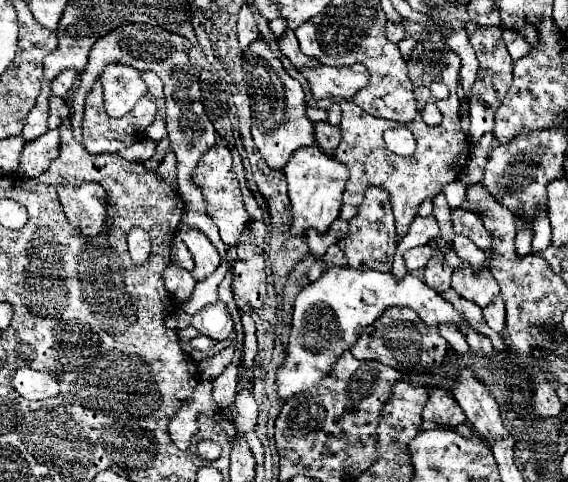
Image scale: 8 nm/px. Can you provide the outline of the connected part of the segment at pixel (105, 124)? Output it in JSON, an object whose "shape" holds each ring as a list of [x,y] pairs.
{"shape":[[[96,80],[94,86],[90,88],[88,96],[86,96],[86,104],[84,104],[84,120],[82,120],[82,132],[84,132],[84,148],[90,154],[102,154],[102,152],[118,152],[122,148],[128,148],[130,144],[134,144],[136,140],[140,140],[146,132],[146,128],[152,124],[152,120],[156,118],[156,98],[152,94],[146,94],[128,116],[122,118],[110,118],[104,112],[102,106],[102,86]]]}

